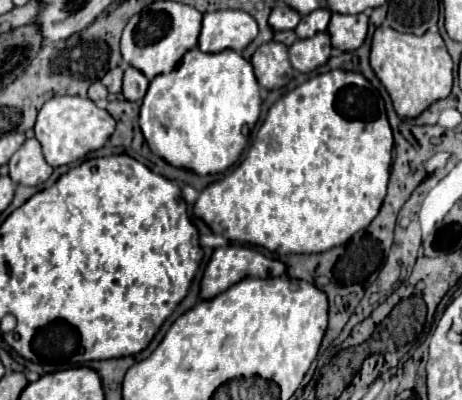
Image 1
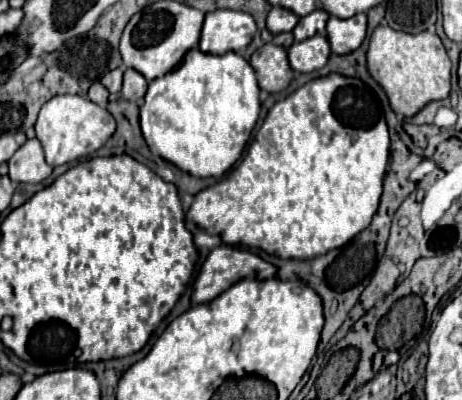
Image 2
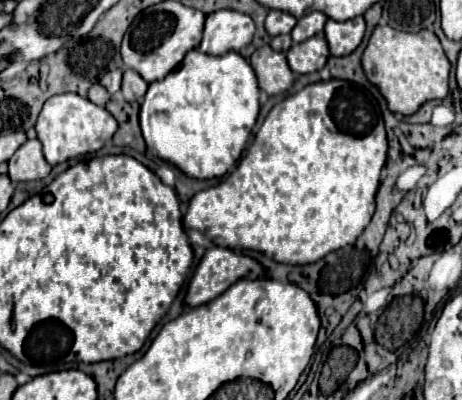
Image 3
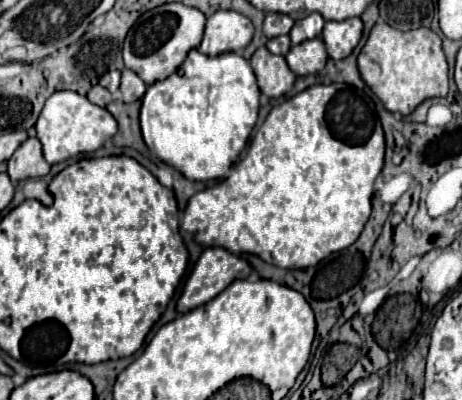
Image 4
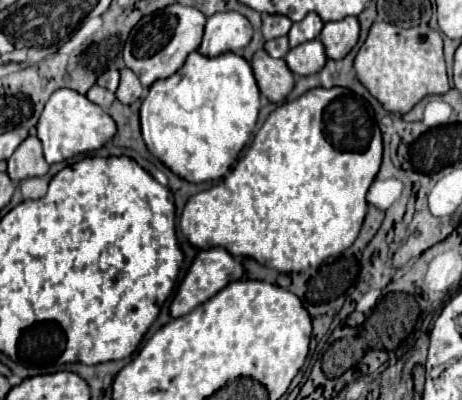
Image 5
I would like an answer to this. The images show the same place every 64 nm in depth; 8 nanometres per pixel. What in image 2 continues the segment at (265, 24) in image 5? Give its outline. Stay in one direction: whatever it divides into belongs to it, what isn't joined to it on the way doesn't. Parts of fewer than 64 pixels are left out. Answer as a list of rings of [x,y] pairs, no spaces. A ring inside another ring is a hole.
[[[274,6],[268,14],[268,20],[266,20],[266,26],[272,34],[290,32],[290,30],[294,30],[296,24],[298,24],[298,16],[282,6]]]

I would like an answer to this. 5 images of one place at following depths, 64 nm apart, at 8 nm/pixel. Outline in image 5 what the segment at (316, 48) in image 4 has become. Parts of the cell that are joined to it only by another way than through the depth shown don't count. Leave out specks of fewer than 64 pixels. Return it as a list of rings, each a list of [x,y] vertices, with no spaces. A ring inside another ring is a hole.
[[[316,38],[316,40],[304,42],[296,48],[290,48],[290,52],[286,54],[284,60],[294,74],[308,76],[308,74],[316,74],[324,68],[326,54],[324,54],[322,42]]]

